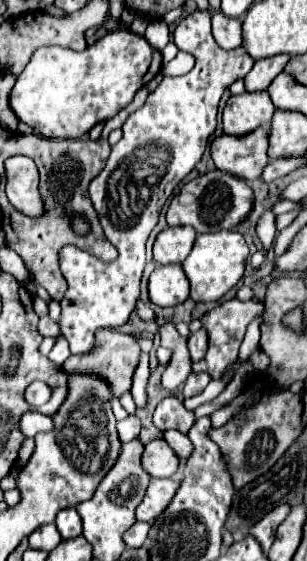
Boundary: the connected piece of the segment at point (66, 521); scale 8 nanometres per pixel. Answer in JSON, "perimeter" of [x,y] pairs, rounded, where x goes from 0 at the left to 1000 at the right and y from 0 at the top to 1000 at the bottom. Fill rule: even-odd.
{"perimeter":[[[218,906],[218,909],[199,909],[186,916],[186,927],[179,927],[179,938],[192,945],[192,952],[205,955],[205,963],[225,963],[225,959],[251,959],[264,955],[264,923],[251,916],[244,906]]]}

